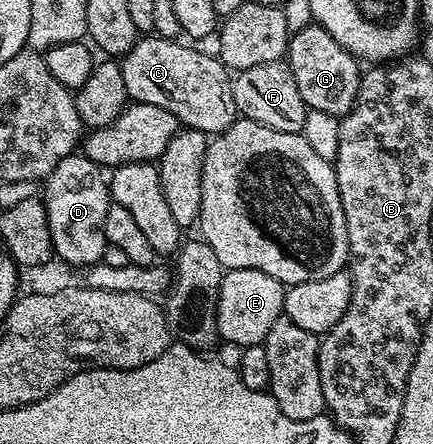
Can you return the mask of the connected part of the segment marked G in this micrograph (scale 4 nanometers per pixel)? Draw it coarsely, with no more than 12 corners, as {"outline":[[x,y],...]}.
{"outline":[[313,22],[286,59],[309,109],[343,118],[360,89],[357,57]]}

